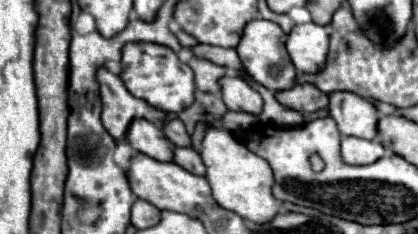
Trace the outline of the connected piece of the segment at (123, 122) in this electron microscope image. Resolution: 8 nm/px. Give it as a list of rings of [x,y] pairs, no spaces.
[[[101,68],[97,72],[97,82],[101,84],[101,100],[103,100],[103,126],[115,138],[115,142],[123,142],[127,138],[127,130],[133,120],[145,118],[149,122],[165,120],[167,112],[149,106],[145,100],[135,98],[123,84],[123,80],[109,70]]]

